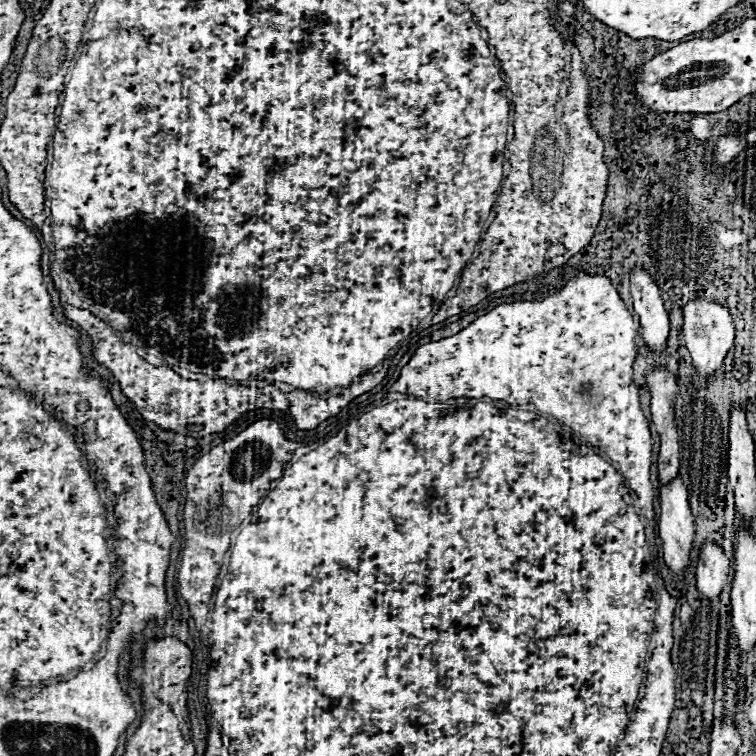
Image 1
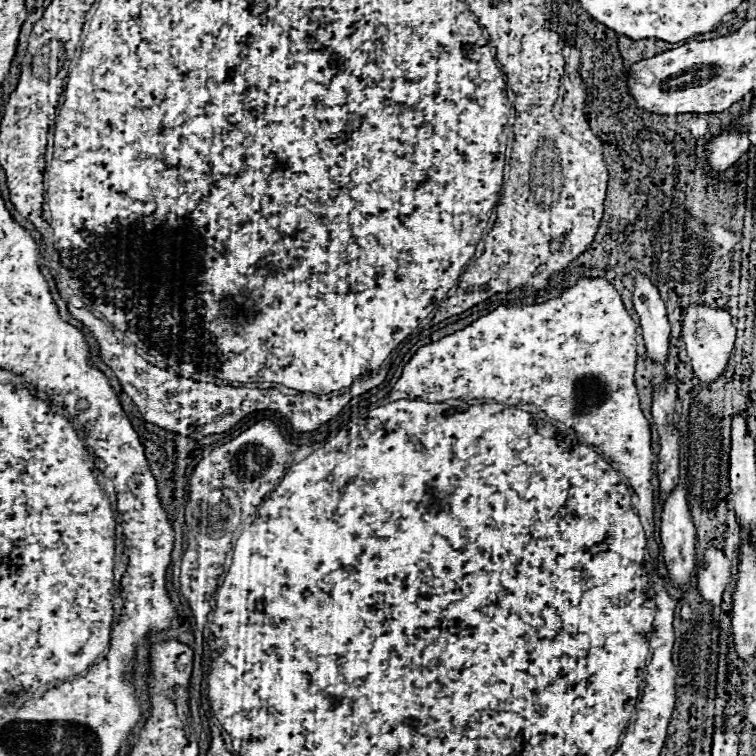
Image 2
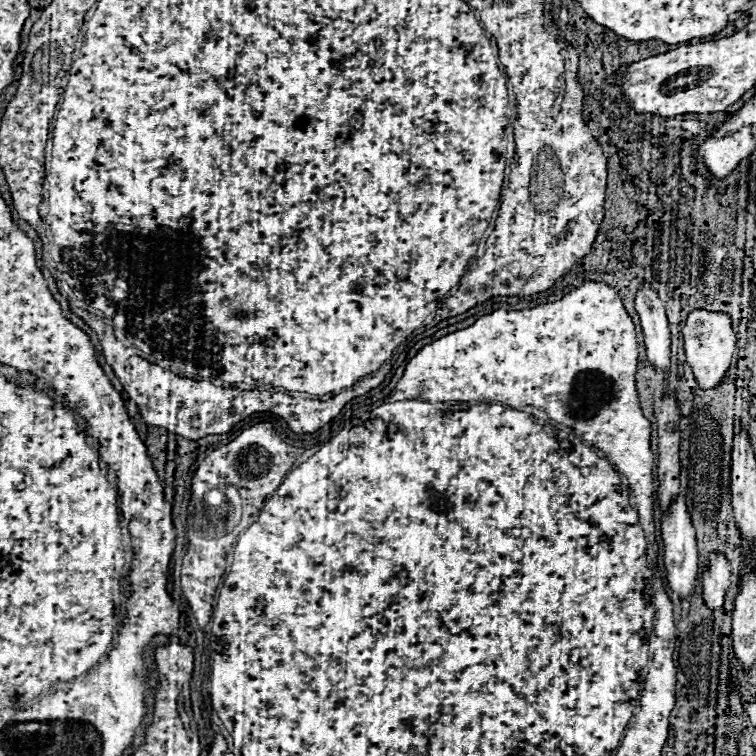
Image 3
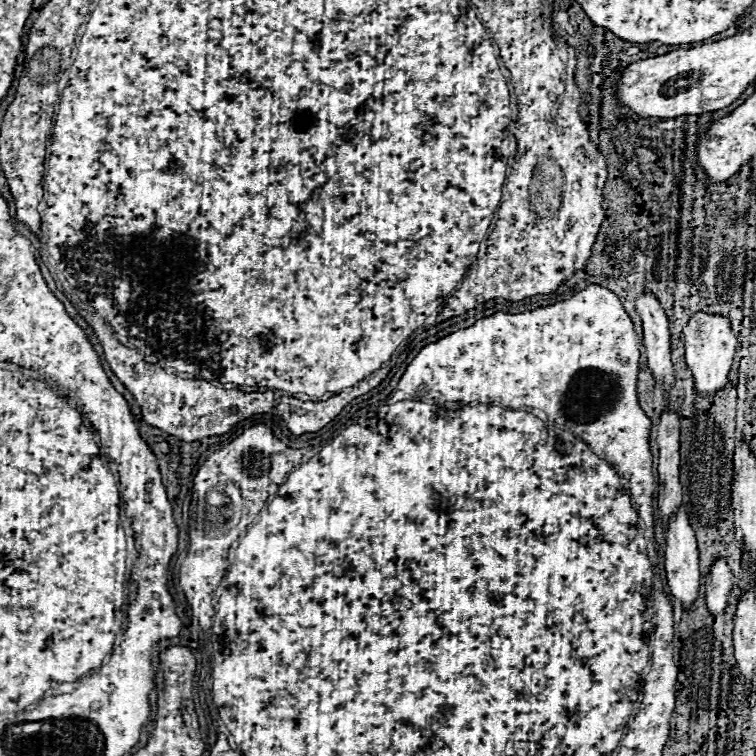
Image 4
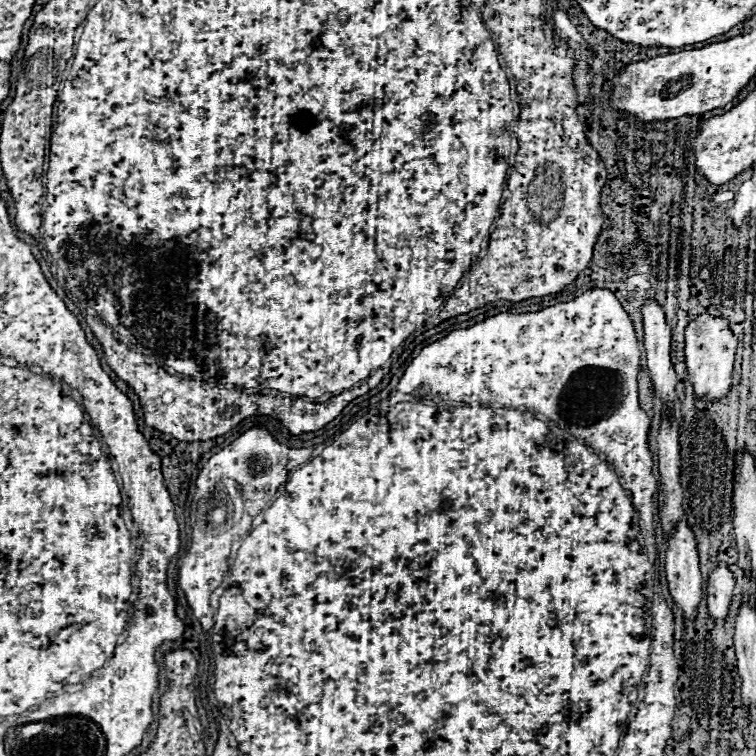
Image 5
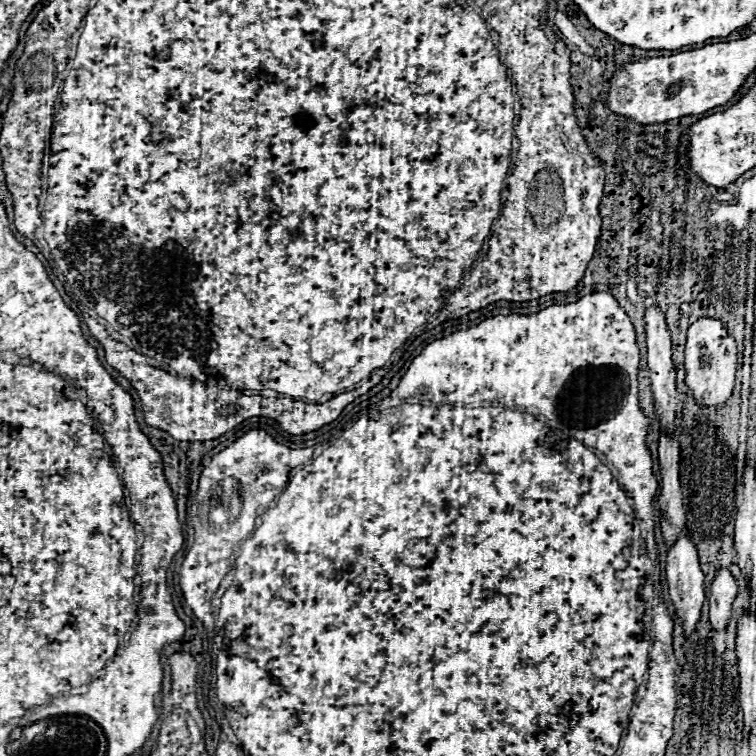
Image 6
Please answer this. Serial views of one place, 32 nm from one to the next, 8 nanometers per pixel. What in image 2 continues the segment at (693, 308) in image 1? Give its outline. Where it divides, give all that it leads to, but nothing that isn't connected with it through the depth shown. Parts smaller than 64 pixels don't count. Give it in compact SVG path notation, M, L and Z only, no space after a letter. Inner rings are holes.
M690 306L682 324L682 340L686 344L686 352L694 374L706 386L716 382L728 366L728 360L734 350L736 328L732 326L732 316L726 310L714 310L706 306Z

